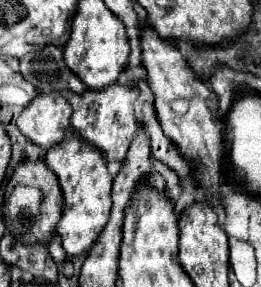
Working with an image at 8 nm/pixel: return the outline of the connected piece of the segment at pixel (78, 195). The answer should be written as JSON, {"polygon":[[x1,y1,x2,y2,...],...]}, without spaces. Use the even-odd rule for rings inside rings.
{"polygon":[[70,135,60,145,48,149,44,163,58,177,64,195,64,215,60,219,60,225,56,227,62,239,62,247,70,257,88,253,88,249,92,249,96,237,102,233,104,225,108,223,108,215,112,207,112,199,110,199,112,177,106,169,106,159,102,157,100,149,88,145,78,135]]}

